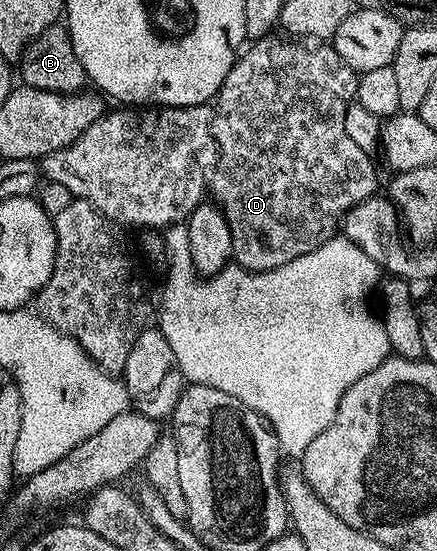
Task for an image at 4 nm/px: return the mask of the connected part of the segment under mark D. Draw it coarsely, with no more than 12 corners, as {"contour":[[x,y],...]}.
{"contour":[[256,40],[212,104],[211,199],[270,271],[379,191],[358,72]]}

